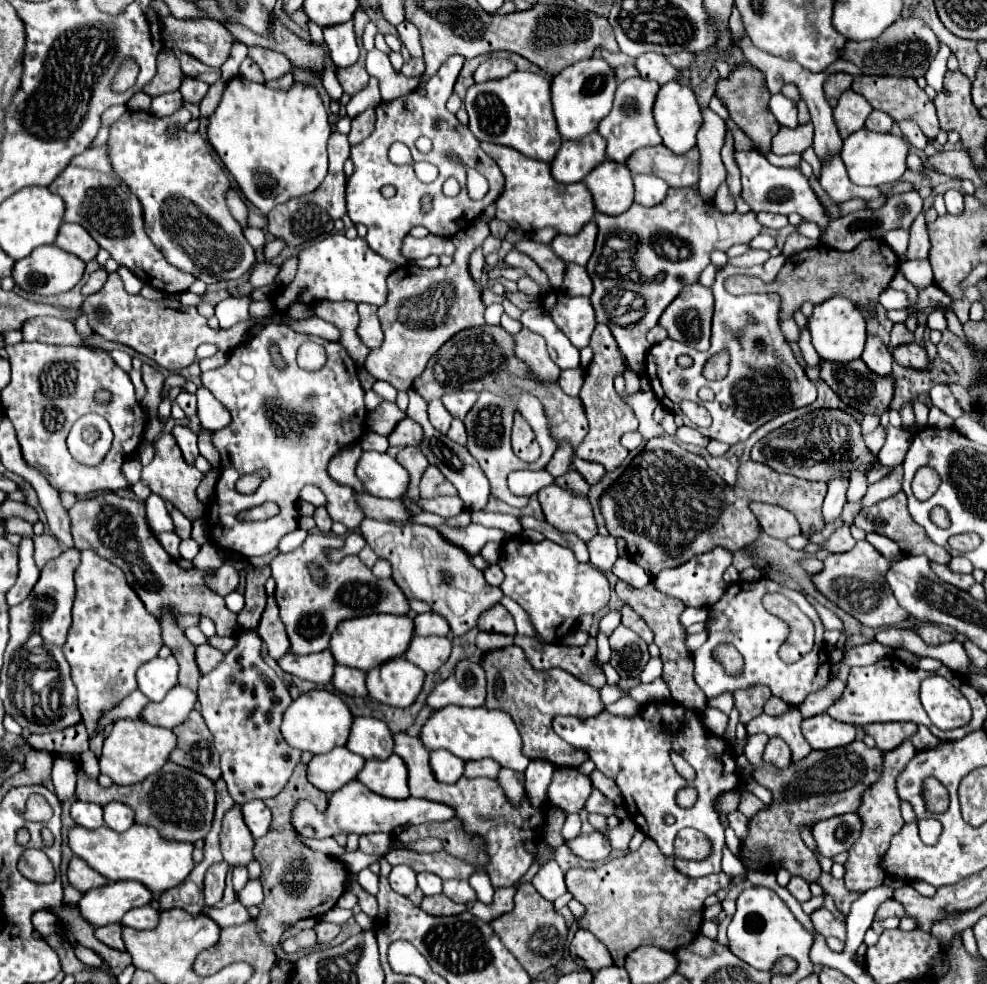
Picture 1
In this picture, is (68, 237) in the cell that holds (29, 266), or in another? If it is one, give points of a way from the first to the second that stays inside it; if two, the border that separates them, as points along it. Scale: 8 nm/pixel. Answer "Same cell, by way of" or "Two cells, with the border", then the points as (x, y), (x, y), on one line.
Two cells, with the border (55, 244), (60, 249), (76, 255), (76, 257), (87, 263)

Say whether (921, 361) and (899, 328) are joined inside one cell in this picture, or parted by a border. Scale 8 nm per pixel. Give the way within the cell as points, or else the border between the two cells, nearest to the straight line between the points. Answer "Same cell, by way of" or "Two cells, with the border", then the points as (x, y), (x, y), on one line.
Two cells, with the border (890, 349), (898, 347), (898, 345), (905, 345), (906, 343), (915, 342)

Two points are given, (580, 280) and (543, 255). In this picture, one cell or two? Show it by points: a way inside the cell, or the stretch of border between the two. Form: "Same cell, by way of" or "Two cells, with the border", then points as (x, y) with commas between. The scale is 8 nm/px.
Two cells, with the border (561, 288), (564, 282), (567, 264)

